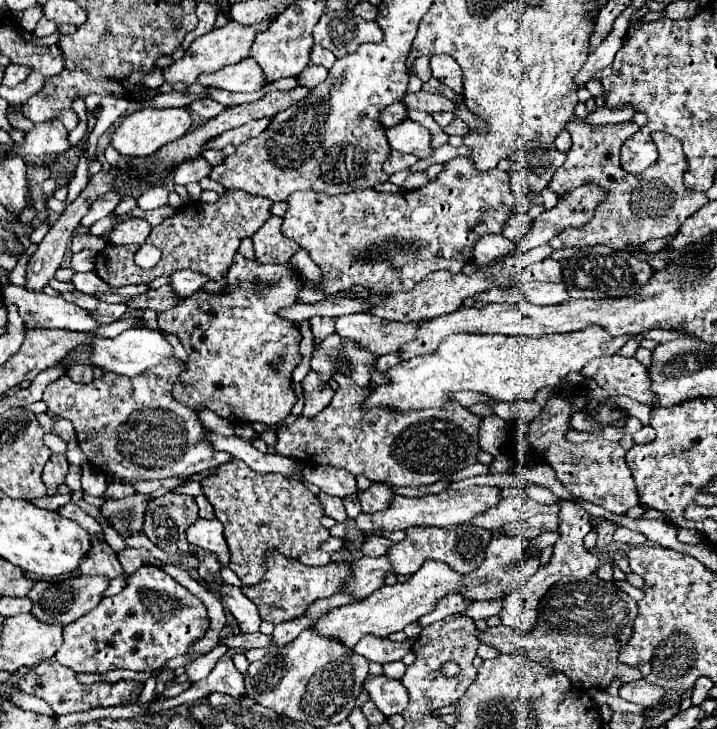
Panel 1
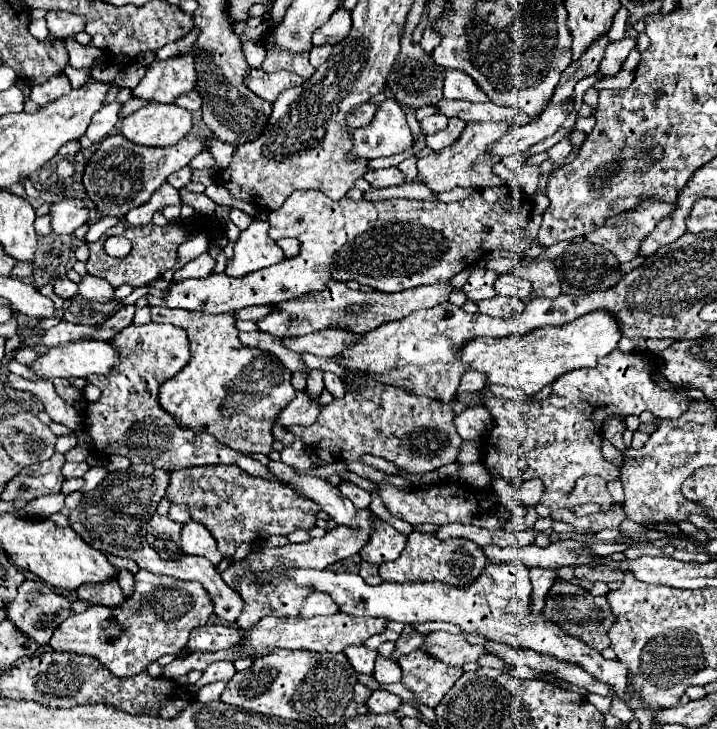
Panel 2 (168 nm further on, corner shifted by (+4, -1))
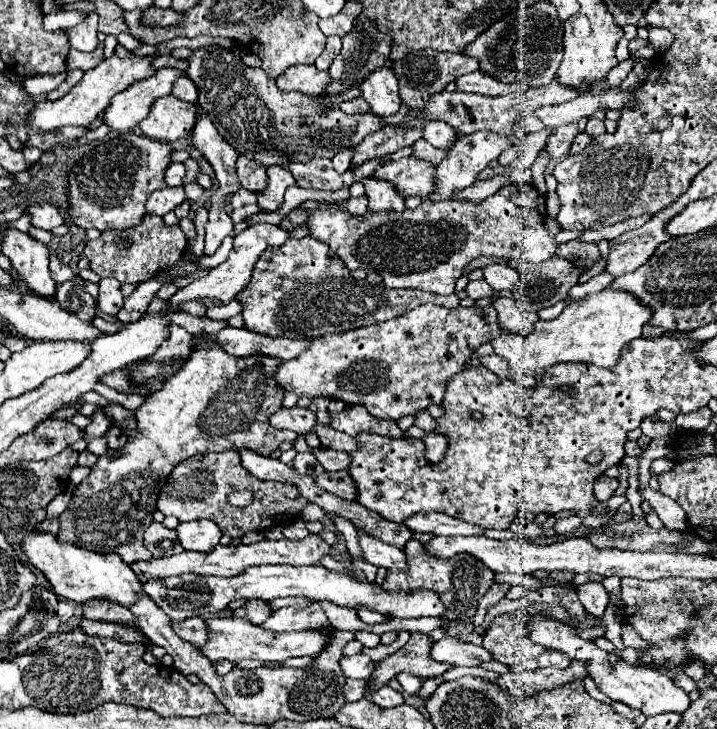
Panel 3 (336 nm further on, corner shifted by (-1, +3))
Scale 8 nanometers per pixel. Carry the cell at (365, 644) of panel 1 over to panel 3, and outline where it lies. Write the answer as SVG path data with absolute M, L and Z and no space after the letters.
M359 652L355 656L343 656L341 658L341 668L343 668L343 674L347 674L347 678L369 680L369 676L375 670L375 662L367 654Z

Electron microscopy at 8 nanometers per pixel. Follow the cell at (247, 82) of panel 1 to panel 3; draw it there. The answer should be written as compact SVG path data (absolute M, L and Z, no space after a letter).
M289 66L275 84L283 92L301 92L309 96L319 96L329 82L327 72L319 72L315 66Z

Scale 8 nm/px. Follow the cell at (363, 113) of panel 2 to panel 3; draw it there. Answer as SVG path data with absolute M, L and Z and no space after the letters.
M362 97L349 100L349 102L341 102L339 108L341 108L345 114L365 114L365 112L369 112L369 104L367 104Z

